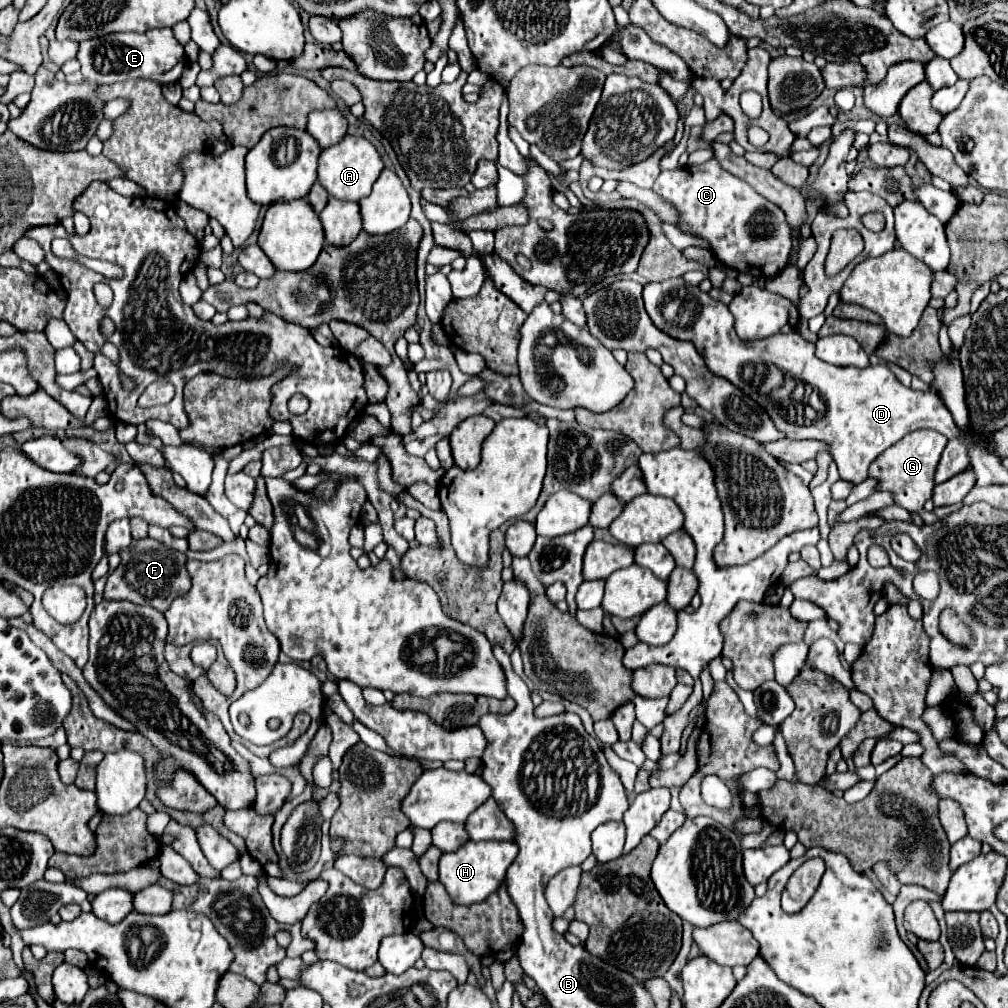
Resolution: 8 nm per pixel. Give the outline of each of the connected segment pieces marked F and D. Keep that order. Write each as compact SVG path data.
M150 537L132 541L130 549L122 551L120 557L122 563L106 581L104 599L130 601L136 605L150 605L158 611L166 611L180 593L190 589L190 575L186 573L186 555L162 547L162 543L154 543L154 539Z
M678 277L678 279L668 279L668 281L660 281L660 283L648 283L648 285L644 285L644 291L642 291L642 297L644 297L644 305L646 305L646 311L648 311L648 315L650 315L650 319L652 319L652 321L654 321L654 325L656 325L656 327L658 327L658 329L660 329L660 331L664 331L664 333L668 333L668 335L672 335L672 337L674 337L674 339L688 339L688 341L694 341L694 343L696 343L696 347L698 347L698 349L700 349L700 351L702 351L702 353L704 353L704 359L706 359L706 365L710 365L710 371L714 371L714 373L716 373L716 375L720 375L720 377L726 377L726 379L728 379L728 381L730 381L730 383L732 383L732 384L733 384L733 385L735 385L735 386L737 386L737 383L743 383L743 386L742 386L742 390L743 390L743 391L744 391L744 393L746 393L746 394L747 394L747 395L749 395L749 396L750 396L750 397L751 397L751 398L752 398L752 399L754 399L754 400L757 400L757 399L761 399L761 398L760 398L760 395L759 395L759 394L758 394L758 392L757 392L757 391L755 391L755 390L753 390L753 388L751 388L751 387L750 387L750 385L749 385L749 384L747 384L747 383L744 383L744 382L743 382L743 381L742 381L742 380L741 380L741 374L740 374L740 373L741 373L741 372L742 372L742 367L744 367L744 365L748 365L748 364L749 364L749 363L774 363L774 365L776 365L776 367L778 367L778 369L780 369L780 371L782 371L782 373L786 373L786 375L790 375L790 377L794 377L794 379L802 379L802 381L804 381L804 383L808 383L808 385L812 385L812 387L814 387L814 389L818 389L818 391L820 391L820 397L822 397L822 401L824 401L824 405L826 405L826 411L824 411L824 413L818 413L818 417L816 417L816 419L792 419L792 413L790 413L790 417L784 417L784 415L782 415L782 413L780 413L780 407L778 407L778 405L772 405L772 403L762 403L762 401L760 401L760 405L762 405L762 407L764 407L764 409L766 409L766 413L768 413L768 415L770 415L770 419L772 419L772 421L774 421L774 425L776 425L776 429L778 429L778 431L782 431L782 433L784 433L784 435L786 435L786 437L788 437L788 439L816 439L816 441L824 441L824 443L826 443L826 445L828 445L828 447L830 447L830 455L832 455L832 459L834 459L834 461L836 461L836 465L838 465L838 471L840 471L840 477L842 477L842 479L844 479L844 481L852 481L852 483L860 483L860 481L862 481L862 475L866 475L866 471L868 471L868 465L870 465L870 463L872 463L872 461L874 461L874 459L876 459L876 457L878 457L878 455L880 455L880 453L882 453L882 451L884 451L884 449L888 449L888 447L892 447L892 445L894 445L894 443L896 443L896 441L900 441L900 439L902 439L902 437L904 437L904 435L906 435L906 433L912 433L912 431L916 431L916 429L922 429L922 427L930 427L930 429L934 429L934 431L940 431L940 433L942 433L942 435L946 435L946 437L948 437L948 439L954 439L954 437L962 437L962 431L958 431L958 427L956 427L956 423L954 423L954 419L952 419L952 415L950 415L950 411L948 411L948 409L946 409L946 407L944 407L944 403L940 403L940 399L938 399L938 395L936 395L936 393L934 393L934 391L932 391L932 389L930 389L930 391L928 391L928 393L920 393L920 391L912 391L912 389L908 389L908 387L904 387L904 385L902 385L902 383L900 383L900 381L898 381L898 379L896 379L896 377L894 377L894 373L892 373L892 371L890 371L890 369L888 369L888 367L886 367L886 365L868 365L868 367L866 367L866 369L854 369L854 367L834 367L834 365L830 365L830 363L824 363L824 361L820 361L820 359L818 359L818 357L816 357L816 355L814 355L814 343L808 343L808 341L804 341L804 339L802 339L802 337L800 337L800 333L796 333L796 331L792 331L792 333L786 333L786 335L782 335L782 333L778 333L778 335L772 335L772 337L766 337L766 339L760 339L760 341L754 341L754 343L744 343L744 341L740 341L740 339L738 339L738 337L736 337L736 331L734 331L734 317L732 317L732 315L730 315L730 311L728 311L728 307L726 307L726 305L724 305L724 303L720 303L720 301L714 301L714 299L712 299L712 297L710 297L710 295L708 295L708 293L702 293L702 291L700 291L700 289L698 289L698 287L692 287L692 285L686 285L686 283L684 283L684 279L680 279L680 277Z

